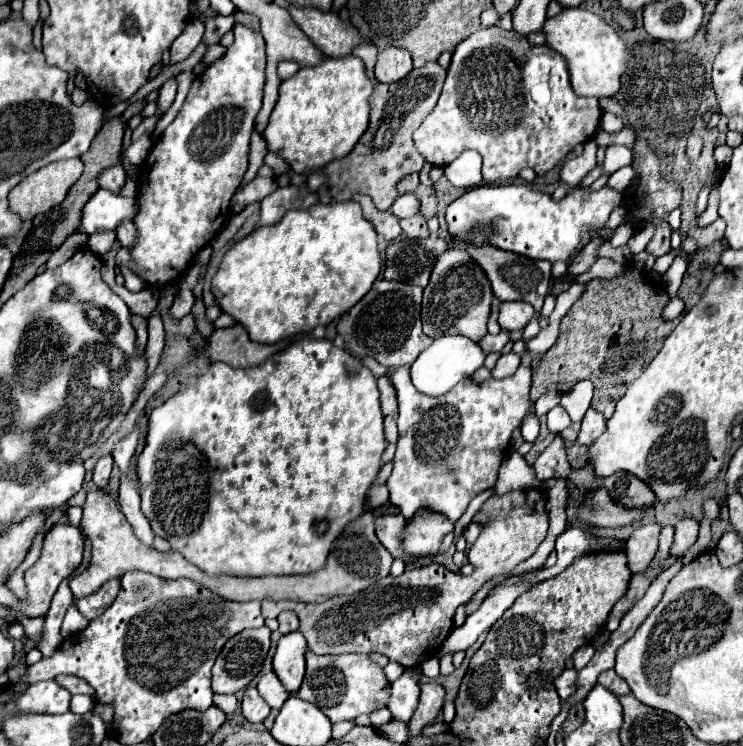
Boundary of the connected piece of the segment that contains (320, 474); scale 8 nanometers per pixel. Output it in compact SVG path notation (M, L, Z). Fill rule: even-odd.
M305 336L293 342L287 350L275 354L271 360L253 368L233 368L225 362L213 362L205 374L189 382L173 398L153 410L149 418L147 442L137 460L141 508L157 536L169 540L173 550L211 576L227 574L239 578L259 578L317 574L327 564L327 554L333 540L365 510L367 490L381 470L381 456L385 448L387 440L383 432L377 378L355 356L347 354L343 348L337 348L333 342Z

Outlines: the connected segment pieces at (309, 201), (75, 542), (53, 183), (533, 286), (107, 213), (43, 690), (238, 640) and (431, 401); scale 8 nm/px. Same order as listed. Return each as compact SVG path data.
M295 186L279 188L277 192L273 192L261 202L261 216L255 230L279 224L279 220L285 216L287 210L309 208L315 202L317 202L317 194L311 194L307 188L301 188L301 190Z
M55 524L43 540L43 548L41 548L41 556L39 560L25 572L25 586L27 586L27 598L19 600L17 608L11 608L11 616L13 620L17 620L21 614L27 618L37 618L37 616L45 616L51 604L53 594L57 592L59 584L69 578L83 562L83 548L85 548L85 538L81 534L79 528L71 526L71 524Z
M79 158L57 160L39 172L33 172L27 180L11 190L9 204L13 212L19 212L23 220L31 220L37 214L61 204L69 188L79 180L83 162Z
M461 244L463 250L467 250L467 254L483 268L483 272L487 274L493 294L499 300L523 300L529 302L537 312L541 312L543 308L543 298L549 290L549 280L551 280L551 262L547 260L531 260L525 256L519 256L515 252L507 252L507 250L499 250L495 246L483 244L483 246L475 246L475 244Z
M101 188L83 208L81 226L85 234L117 230L121 222L133 220L137 216L138 209L138 202L135 198L119 196Z
M55 680L35 682L17 698L19 714L65 714L71 694Z
M261 626L255 630L243 630L233 638L229 638L213 666L213 692L237 694L239 690L243 690L259 674L263 660L267 658L267 652L269 652L269 640L271 640L271 630L267 626Z
M407 366L387 370L399 400L399 442L393 458L393 472L387 480L391 504L409 520L419 508L445 514L457 522L469 502L495 486L501 460L509 450L513 430L521 424L529 408L531 368L519 368L503 380L475 384L465 378L443 398L431 398L415 390Z

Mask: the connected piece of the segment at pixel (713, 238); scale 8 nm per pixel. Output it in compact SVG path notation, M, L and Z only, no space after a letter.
M719 217L713 223L713 226L707 226L707 228L689 228L687 230L687 236L693 238L697 242L697 250L701 248L707 248L711 244L720 241L724 238L724 233L726 229L725 221Z

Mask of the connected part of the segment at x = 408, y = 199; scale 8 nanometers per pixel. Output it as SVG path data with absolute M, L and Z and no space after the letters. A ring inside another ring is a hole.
M403 194L395 200L395 204L391 206L391 212L397 218L409 218L415 216L419 212L419 198L415 194Z

